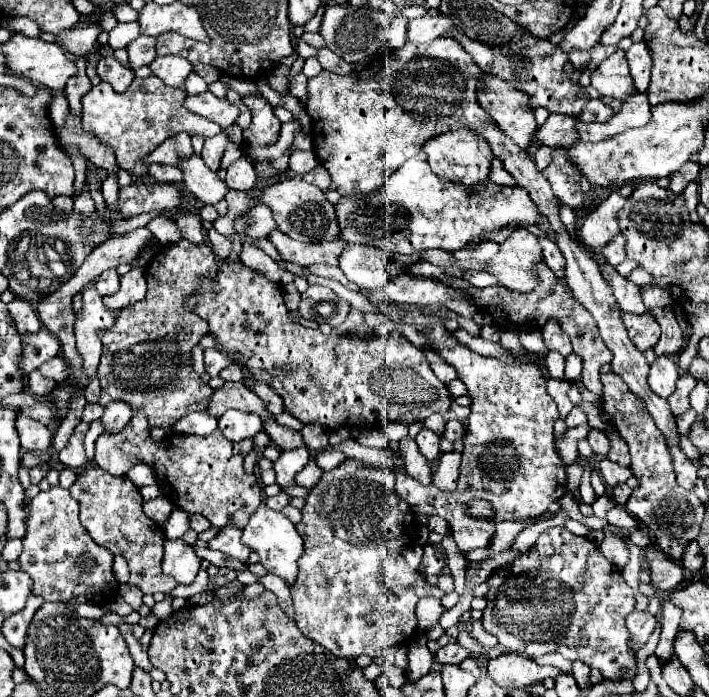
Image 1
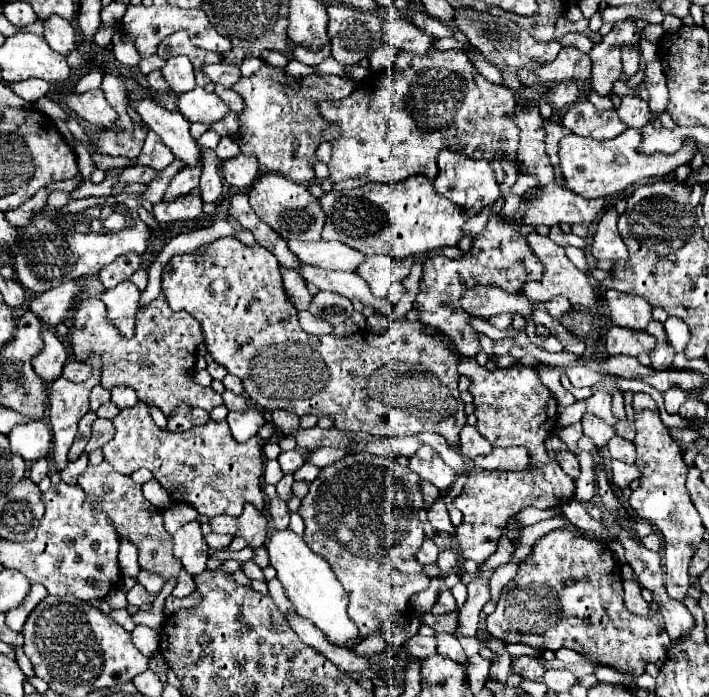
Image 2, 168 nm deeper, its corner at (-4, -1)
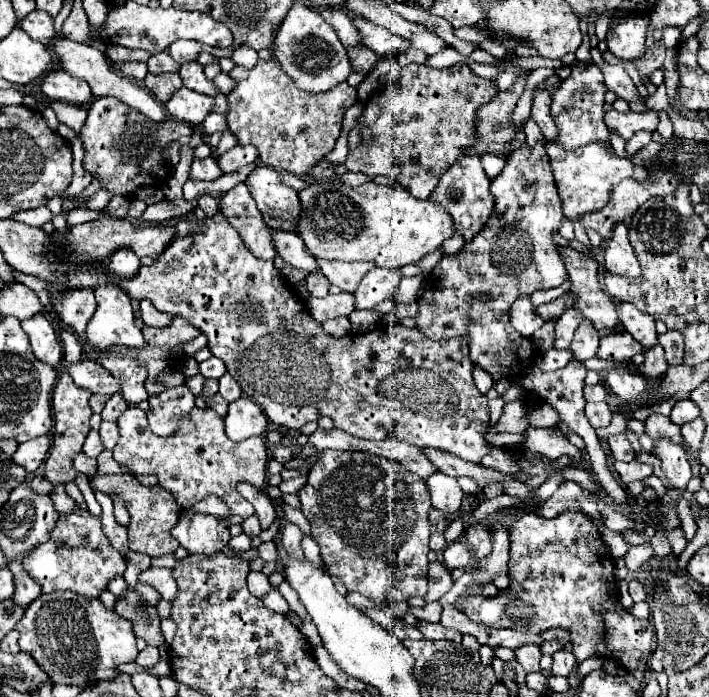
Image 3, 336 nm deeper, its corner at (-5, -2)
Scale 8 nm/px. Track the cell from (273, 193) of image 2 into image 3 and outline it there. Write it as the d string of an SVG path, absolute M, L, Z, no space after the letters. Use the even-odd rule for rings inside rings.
M258 165L246 177L246 185L268 227L296 233L300 199L292 187L282 185L282 177L278 171L266 165Z

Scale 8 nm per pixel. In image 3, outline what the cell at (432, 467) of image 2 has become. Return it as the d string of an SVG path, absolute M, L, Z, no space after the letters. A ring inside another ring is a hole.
M434 473L426 479L426 485L430 489L434 509L446 513L448 517L460 509L464 491L460 489L456 479L452 479L448 475L442 475L442 473Z

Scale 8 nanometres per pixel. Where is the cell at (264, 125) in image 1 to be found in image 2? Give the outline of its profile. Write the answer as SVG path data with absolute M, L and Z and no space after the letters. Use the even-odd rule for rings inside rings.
M263 66L251 78L241 78L235 88L245 102L243 114L239 114L241 126L233 140L239 144L241 152L247 156L255 156L259 160L259 170L277 172L295 182L311 182L315 150L323 140L333 140L337 136L337 128L325 124L319 116L317 102L329 98L343 98L347 92L355 90L355 82L339 76L307 76L307 78L291 78L285 76L281 68Z

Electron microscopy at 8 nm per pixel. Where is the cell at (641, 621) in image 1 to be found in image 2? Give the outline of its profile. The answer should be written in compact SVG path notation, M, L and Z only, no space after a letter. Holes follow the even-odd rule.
M627 580L625 582L625 606L633 614L651 616L651 606L641 596L641 586L635 580Z

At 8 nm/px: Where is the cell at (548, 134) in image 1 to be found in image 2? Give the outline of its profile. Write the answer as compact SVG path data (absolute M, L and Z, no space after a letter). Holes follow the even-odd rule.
M587 100L573 104L569 108L569 112L563 116L561 124L577 136L593 138L593 140L599 140L599 142L611 140L611 138L619 136L619 132L627 130L627 126L623 126L623 122L617 120L615 110L601 112Z

